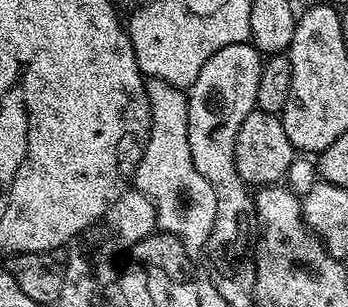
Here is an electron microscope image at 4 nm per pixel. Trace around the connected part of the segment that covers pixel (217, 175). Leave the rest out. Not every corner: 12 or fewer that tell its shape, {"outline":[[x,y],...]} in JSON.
{"outline":[[251,43],[210,56],[187,91],[191,161],[244,216],[242,122],[264,58]]}

